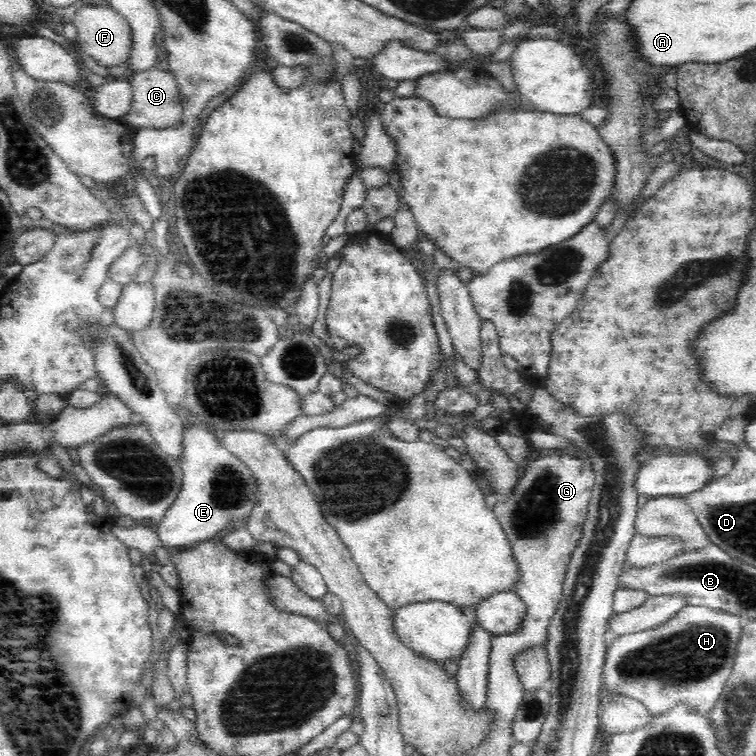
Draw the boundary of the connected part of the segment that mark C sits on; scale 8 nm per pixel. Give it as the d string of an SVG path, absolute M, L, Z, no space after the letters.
M152 69L146 73L138 73L131 80L133 100L131 109L118 115L124 126L145 129L166 129L178 124L182 119L183 103L176 77L167 70Z

